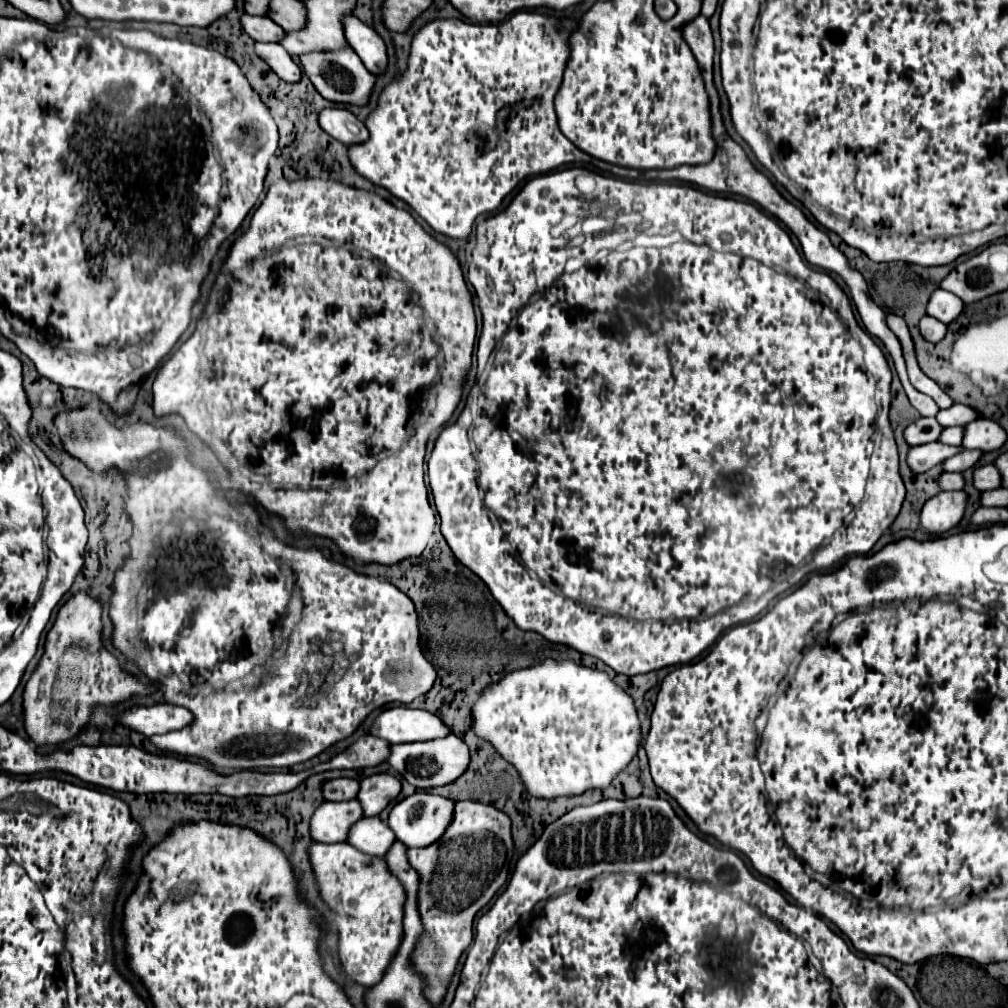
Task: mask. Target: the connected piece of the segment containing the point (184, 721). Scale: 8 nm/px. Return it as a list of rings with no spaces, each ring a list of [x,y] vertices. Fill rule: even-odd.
[[[162,703],[152,707],[132,707],[128,713],[120,717],[120,721],[122,725],[146,737],[152,737],[152,735],[164,735],[188,727],[194,721],[194,715],[184,707]]]

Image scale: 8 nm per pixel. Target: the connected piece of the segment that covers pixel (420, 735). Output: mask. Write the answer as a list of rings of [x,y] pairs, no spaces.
[[[392,707],[380,713],[370,733],[390,743],[410,743],[410,741],[430,741],[446,737],[452,731],[442,723],[438,715],[430,711]]]

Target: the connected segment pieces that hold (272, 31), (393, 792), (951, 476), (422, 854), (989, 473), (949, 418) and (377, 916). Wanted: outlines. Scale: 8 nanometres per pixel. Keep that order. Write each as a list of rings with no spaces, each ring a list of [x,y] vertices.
[[[242,15],[242,27],[244,31],[248,31],[252,39],[264,43],[280,43],[286,33],[270,17],[258,17],[258,15]]]
[[[378,773],[362,779],[358,801],[364,807],[366,817],[378,815],[392,799],[396,799],[402,791],[402,783],[398,777],[388,773]]]
[[[942,473],[940,475],[940,489],[942,491],[964,489],[964,475],[962,473]]]
[[[462,801],[446,835],[424,849],[408,849],[408,859],[420,875],[420,915],[424,935],[414,951],[414,967],[426,979],[428,999],[440,1007],[446,987],[462,951],[472,941],[476,913],[490,903],[498,889],[508,881],[508,867],[514,851],[512,823],[508,815],[492,805]]]
[[[984,465],[974,471],[974,487],[978,491],[998,489],[1000,485],[1002,485],[1002,477],[1000,477],[1000,471],[996,469],[996,465]]]
[[[952,405],[950,409],[942,409],[936,419],[938,423],[942,423],[942,427],[952,427],[952,425],[968,425],[974,419],[978,419],[980,413],[976,409],[972,409],[970,405]]]
[[[312,843],[310,861],[316,871],[320,895],[336,913],[336,927],[340,931],[338,951],[344,971],[356,983],[366,987],[376,985],[390,967],[404,937],[402,919],[406,895],[402,883],[388,871],[382,857],[356,851],[356,847],[348,843]]]

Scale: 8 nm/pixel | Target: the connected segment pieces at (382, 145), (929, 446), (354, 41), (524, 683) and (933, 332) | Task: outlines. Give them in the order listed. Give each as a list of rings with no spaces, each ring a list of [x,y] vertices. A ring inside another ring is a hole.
[[[518,11],[510,19],[498,23],[498,25],[494,25],[494,23],[476,25],[476,23],[466,23],[466,21],[460,21],[460,19],[436,19],[436,21],[426,23],[416,33],[416,39],[412,41],[410,57],[408,57],[408,71],[398,81],[390,83],[384,89],[384,93],[378,99],[376,111],[366,121],[366,127],[370,131],[370,139],[364,145],[352,145],[350,147],[352,165],[356,167],[358,173],[368,177],[374,185],[386,187],[392,195],[406,201],[434,231],[456,237],[456,239],[466,239],[472,231],[474,219],[480,213],[498,209],[502,199],[510,191],[514,191],[516,185],[520,181],[524,181],[526,177],[542,175],[542,173],[554,171],[562,165],[580,165],[580,163],[588,163],[588,165],[592,165],[600,171],[622,177],[622,167],[612,165],[612,163],[604,163],[600,159],[594,159],[594,157],[586,155],[584,151],[576,149],[574,143],[570,143],[562,135],[562,131],[558,129],[558,121],[556,121],[556,113],[554,113],[554,95],[556,95],[556,91],[562,83],[562,73],[564,73],[564,67],[566,67],[566,61],[568,61],[568,37],[572,35],[572,31],[576,27],[578,27],[578,21],[574,21],[574,19],[556,19],[556,17],[548,17],[548,15],[540,15],[540,13],[532,13],[532,11]]]
[[[940,441],[936,443],[926,443],[926,445],[918,445],[918,447],[912,447],[908,451],[908,465],[912,471],[916,473],[924,473],[928,469],[932,469],[934,465],[938,463],[944,463],[948,457],[956,455],[964,451],[964,447],[952,447],[952,445],[944,445]]]
[[[354,15],[344,19],[344,33],[350,47],[362,59],[366,69],[374,75],[384,75],[388,67],[388,53],[382,37]]]
[[[546,659],[530,669],[508,673],[500,683],[480,693],[472,715],[476,735],[492,741],[492,745],[504,753],[502,757],[518,769],[526,791],[542,799],[608,787],[608,783],[612,783],[612,779],[632,761],[632,755],[636,755],[642,741],[632,697],[616,687],[606,673],[592,671],[572,661],[556,663]]]
[[[924,315],[924,317],[920,319],[920,333],[922,333],[924,339],[928,339],[928,341],[932,341],[932,343],[938,343],[938,341],[942,341],[942,339],[946,337],[946,325],[940,323],[940,321],[934,319],[934,317]]]

